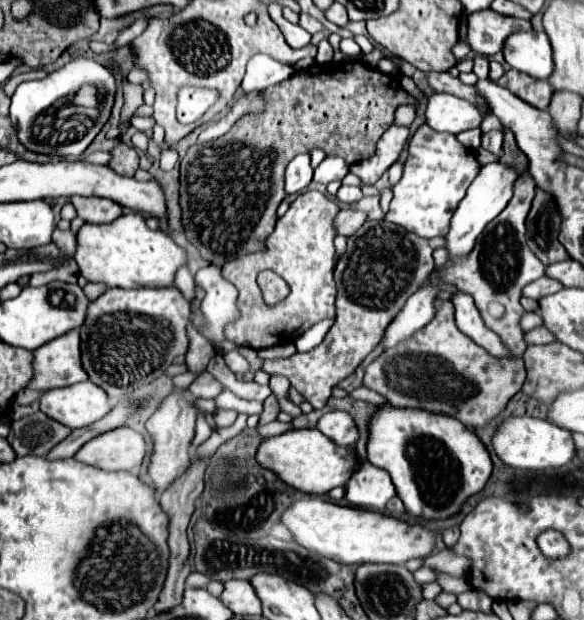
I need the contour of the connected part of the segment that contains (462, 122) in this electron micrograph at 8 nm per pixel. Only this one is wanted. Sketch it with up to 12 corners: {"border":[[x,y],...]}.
{"border":[[445,92],[429,96],[427,126],[449,134],[479,128],[483,114]]}

